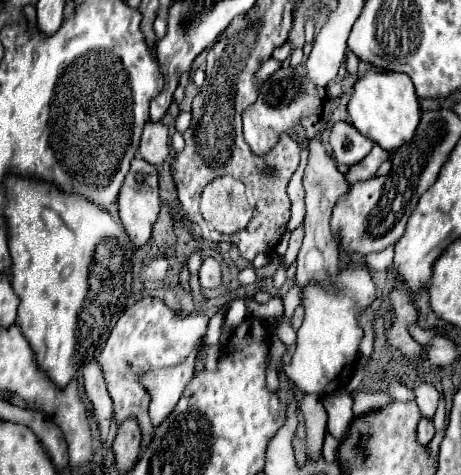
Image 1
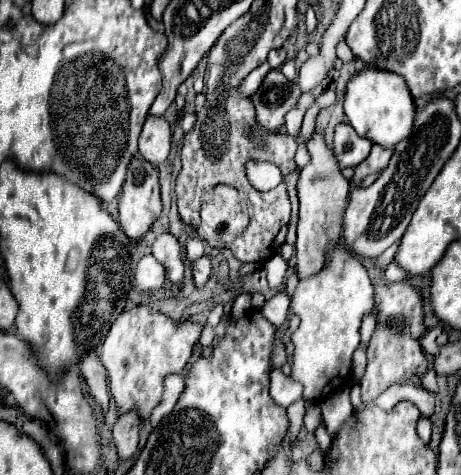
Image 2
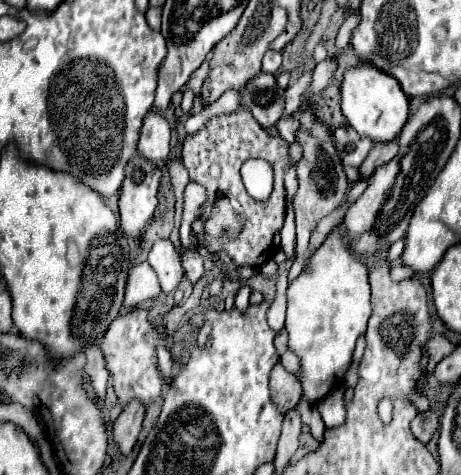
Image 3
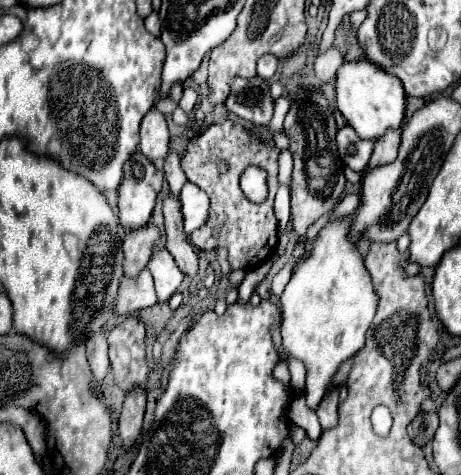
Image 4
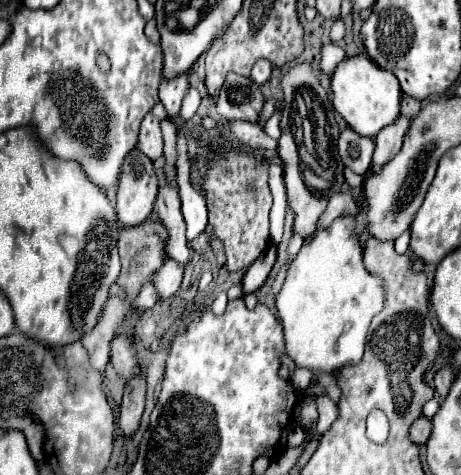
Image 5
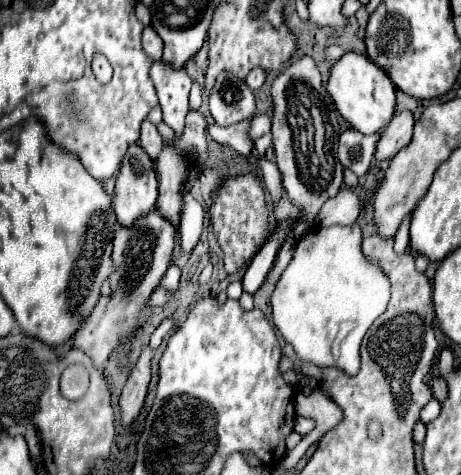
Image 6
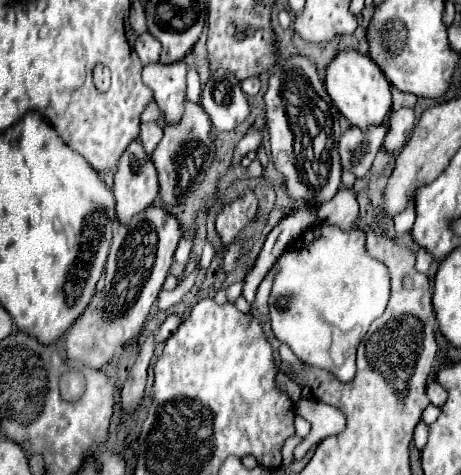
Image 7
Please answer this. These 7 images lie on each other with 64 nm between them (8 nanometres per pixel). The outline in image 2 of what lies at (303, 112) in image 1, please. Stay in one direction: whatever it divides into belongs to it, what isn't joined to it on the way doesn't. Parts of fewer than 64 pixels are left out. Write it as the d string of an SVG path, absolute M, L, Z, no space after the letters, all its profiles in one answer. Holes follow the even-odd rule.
M270 70L260 88L252 94L252 104L256 110L256 120L266 130L276 130L284 124L288 110L296 106L300 90L294 82L286 80L280 70Z

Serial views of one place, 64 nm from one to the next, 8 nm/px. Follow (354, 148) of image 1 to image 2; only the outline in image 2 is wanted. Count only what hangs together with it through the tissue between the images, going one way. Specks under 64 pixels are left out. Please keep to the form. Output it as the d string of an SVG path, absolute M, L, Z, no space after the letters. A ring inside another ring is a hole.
M338 124L334 132L334 154L342 168L358 166L370 152L372 142L360 138L350 124Z

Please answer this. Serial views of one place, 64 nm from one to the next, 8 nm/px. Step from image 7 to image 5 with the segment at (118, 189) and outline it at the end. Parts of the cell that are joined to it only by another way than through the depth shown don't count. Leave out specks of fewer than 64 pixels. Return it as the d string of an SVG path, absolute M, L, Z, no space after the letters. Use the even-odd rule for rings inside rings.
M138 148L130 150L124 158L118 192L116 192L116 212L122 226L136 226L152 214L154 200L158 194L158 178L152 160L144 156Z

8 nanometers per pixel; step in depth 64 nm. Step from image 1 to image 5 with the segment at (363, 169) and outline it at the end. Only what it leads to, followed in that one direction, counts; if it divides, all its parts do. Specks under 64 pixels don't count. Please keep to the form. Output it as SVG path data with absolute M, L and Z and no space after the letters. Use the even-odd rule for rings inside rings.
M398 116L398 120L390 126L386 126L378 136L376 136L376 150L374 150L374 166L384 166L386 162L392 160L392 156L402 148L404 136L412 124L412 118L408 116Z

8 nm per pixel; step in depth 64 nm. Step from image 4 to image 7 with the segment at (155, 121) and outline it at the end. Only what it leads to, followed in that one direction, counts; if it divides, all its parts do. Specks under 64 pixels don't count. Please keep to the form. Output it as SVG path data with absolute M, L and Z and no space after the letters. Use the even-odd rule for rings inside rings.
M146 122L140 125L138 140L144 144L148 154L154 152L156 144L160 142L160 136L163 136L163 130L156 122Z

